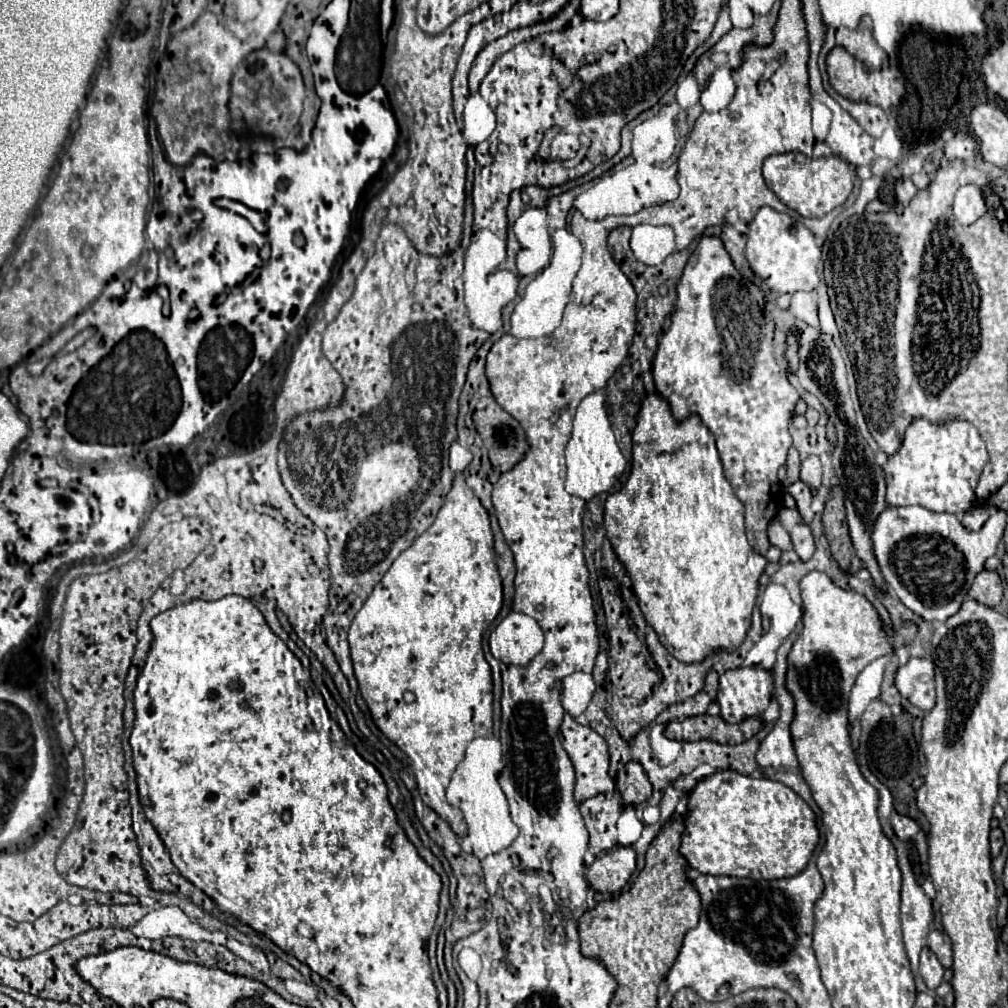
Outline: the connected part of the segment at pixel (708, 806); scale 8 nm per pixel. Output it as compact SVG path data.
M717 770L695 784L689 792L683 836L681 856L691 868L711 876L739 876L753 880L775 880L799 874L819 842L815 814L801 796L777 780L751 778L735 770Z

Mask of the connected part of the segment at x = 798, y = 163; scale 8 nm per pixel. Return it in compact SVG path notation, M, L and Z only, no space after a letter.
M801 152L773 154L763 164L763 178L783 204L807 218L825 216L833 208L841 206L853 190L853 176L849 164L839 156L809 158Z

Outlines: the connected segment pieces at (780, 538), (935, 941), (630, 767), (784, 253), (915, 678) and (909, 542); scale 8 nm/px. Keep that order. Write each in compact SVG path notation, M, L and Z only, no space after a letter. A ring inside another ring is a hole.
M779 518L771 520L771 524L767 526L767 534L769 534L769 542L771 542L773 546L777 546L779 550L791 550L791 548L793 548L791 538L789 538L787 530L781 526Z
M933 930L929 934L929 948L935 952L937 960L943 964L943 968L951 968L953 964L953 950L951 950L951 938L945 932Z
M629 762L623 770L617 772L615 784L623 796L625 804L641 804L651 796L651 782L647 780L647 774L643 772L641 764Z
M763 206L755 218L749 222L747 232L747 250L745 256L753 272L765 280L765 284L775 294L793 294L797 290L813 290L819 284L817 262L821 258L821 248L815 242L815 234L797 218L775 212L769 206Z
M911 656L907 664L901 664L895 674L895 686L903 698L921 710L935 706L935 680L933 664L925 658Z
M923 506L885 508L873 528L873 550L881 574L909 610L925 622L943 622L961 608L973 578L983 570L985 560L995 554L1003 538L1005 518L1003 510L995 510L979 532L969 532L955 514L937 514Z

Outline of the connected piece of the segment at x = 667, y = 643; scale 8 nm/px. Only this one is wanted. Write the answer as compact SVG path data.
M649 392L643 398L641 410L637 414L637 426L635 426L631 436L633 436L633 464L631 466L635 466L635 468L631 468L631 474L629 474L629 480L625 482L625 486L621 490L613 492L611 496L607 496L607 502L604 505L603 526L607 530L607 538L609 538L615 554L625 564L625 568L631 576L635 596L639 600L643 616L653 626L653 630L657 632L661 644L681 662L701 662L707 654L715 652L717 648L737 650L739 644L743 642L743 638L745 638L745 632L751 626L751 612L753 612L755 598L757 598L759 576L761 576L767 560L765 560L765 556L755 552L747 542L745 526L743 526L745 508L743 508L741 500L735 496L727 478L723 476L723 466L721 466L721 458L717 454L717 448L715 448L715 438L711 436L711 432L703 426L703 422L695 414L687 416L685 420L675 420L675 416L671 414L671 406L657 392Z

